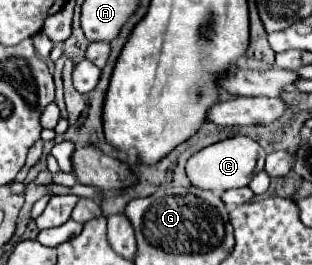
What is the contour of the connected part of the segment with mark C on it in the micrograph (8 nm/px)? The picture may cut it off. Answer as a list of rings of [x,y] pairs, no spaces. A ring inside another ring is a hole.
[[[236,135],[224,141],[218,141],[202,151],[198,151],[196,155],[192,155],[186,163],[186,175],[192,183],[192,187],[198,189],[208,189],[208,191],[228,191],[228,189],[238,189],[238,187],[246,187],[256,171],[258,165],[258,157],[260,157],[260,145],[244,135]]]

